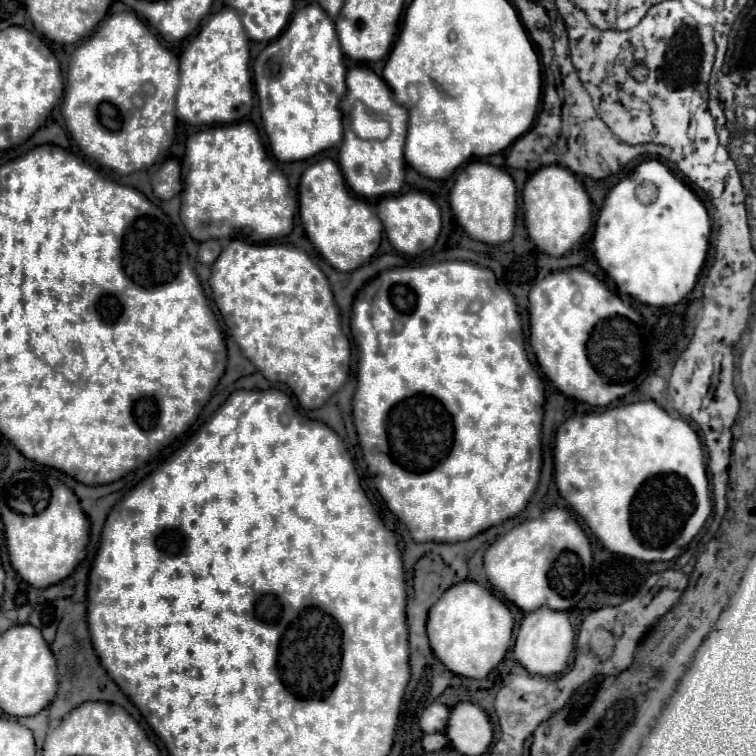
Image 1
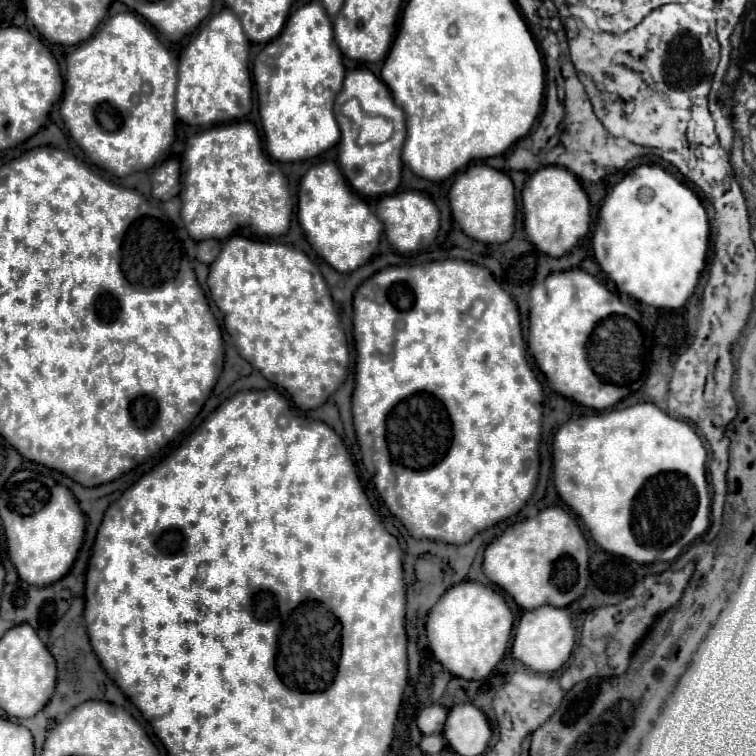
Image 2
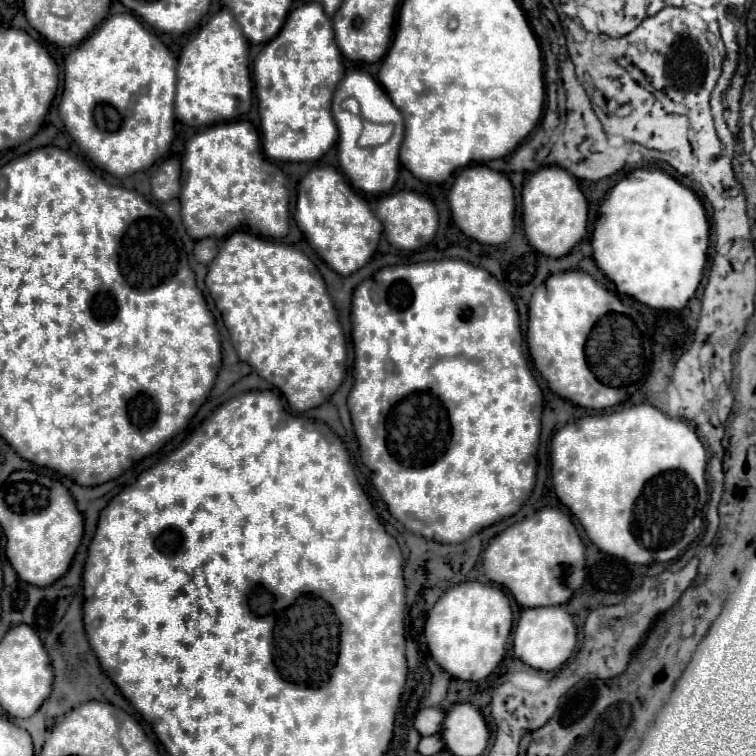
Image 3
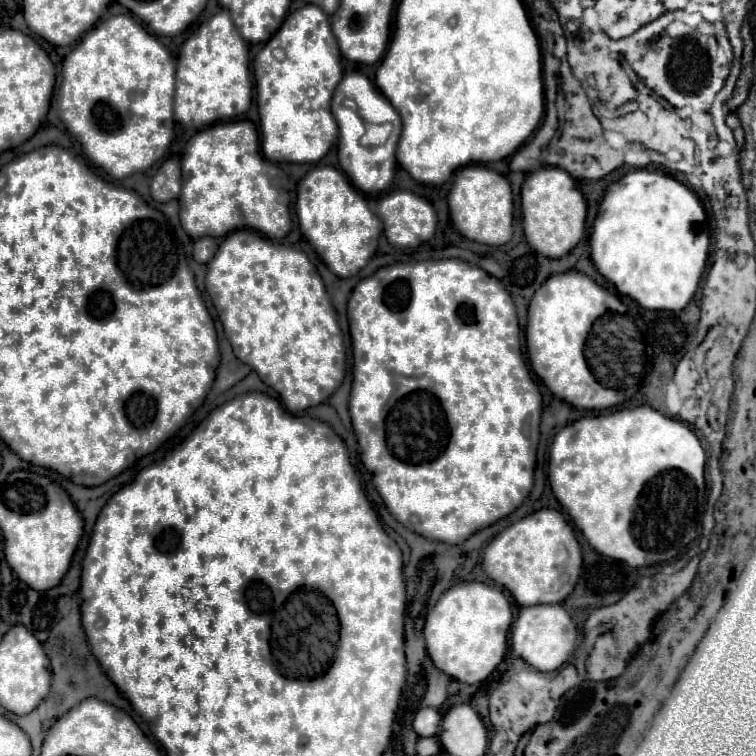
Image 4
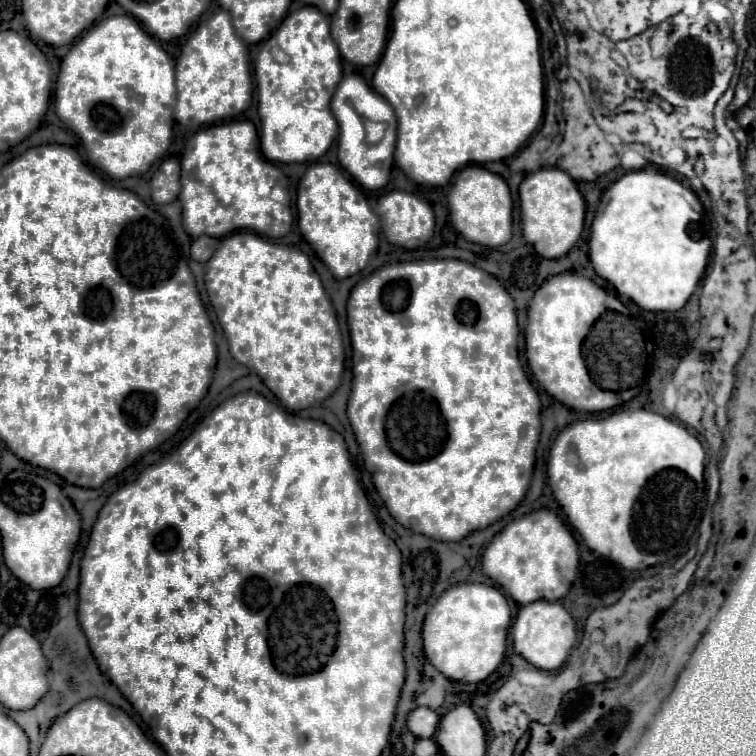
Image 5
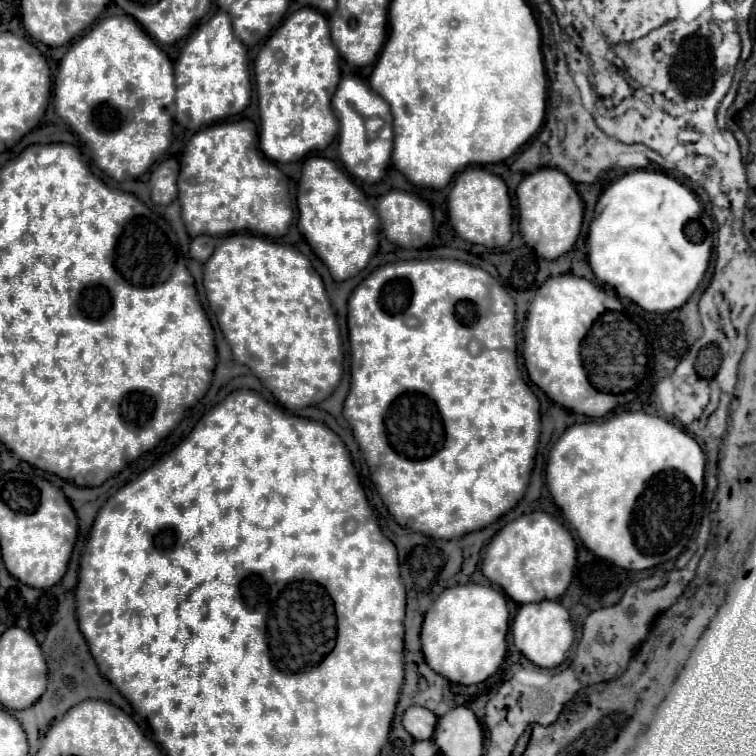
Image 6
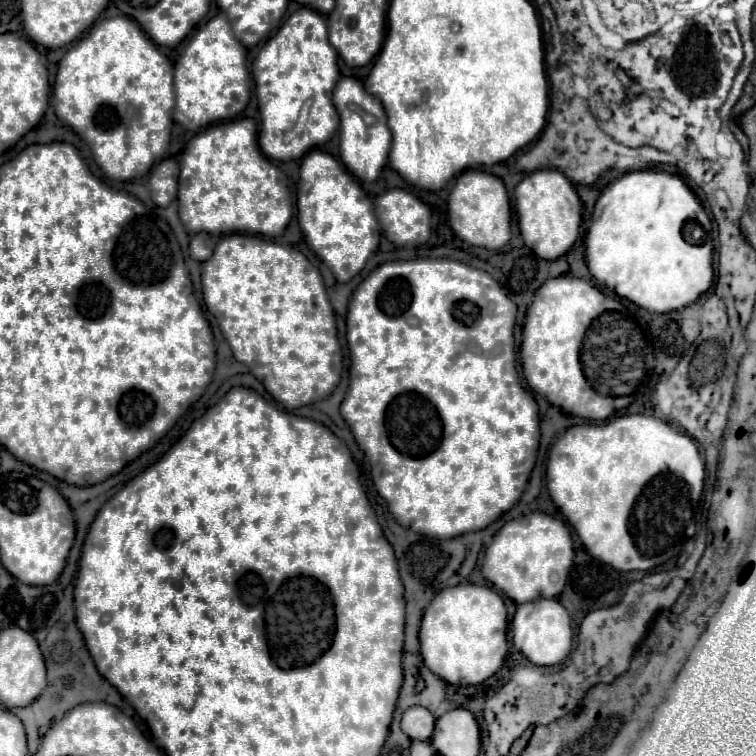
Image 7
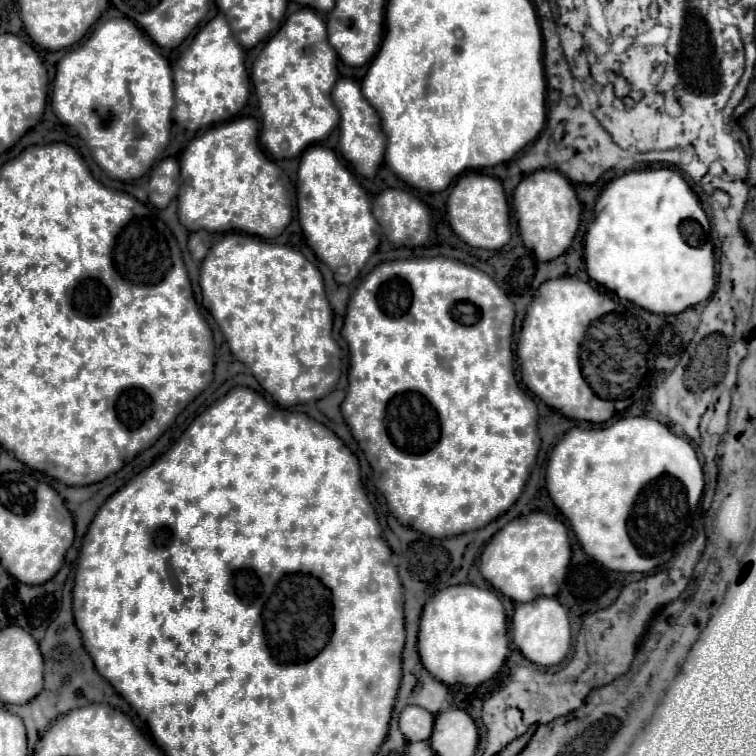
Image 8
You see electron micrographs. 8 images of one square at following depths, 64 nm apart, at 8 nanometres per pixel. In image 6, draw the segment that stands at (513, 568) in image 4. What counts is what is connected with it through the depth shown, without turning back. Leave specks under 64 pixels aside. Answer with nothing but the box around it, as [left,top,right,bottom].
[482,512,576,604]

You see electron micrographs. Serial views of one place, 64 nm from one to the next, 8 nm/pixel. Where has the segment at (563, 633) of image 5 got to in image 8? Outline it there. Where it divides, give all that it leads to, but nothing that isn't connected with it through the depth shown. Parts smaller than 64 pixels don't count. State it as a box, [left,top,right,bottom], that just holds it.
[512,598,570,666]

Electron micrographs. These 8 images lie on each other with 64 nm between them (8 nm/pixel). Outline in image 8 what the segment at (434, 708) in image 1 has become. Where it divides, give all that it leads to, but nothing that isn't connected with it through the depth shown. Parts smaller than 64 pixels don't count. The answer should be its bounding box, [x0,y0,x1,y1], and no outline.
[400,706,434,742]

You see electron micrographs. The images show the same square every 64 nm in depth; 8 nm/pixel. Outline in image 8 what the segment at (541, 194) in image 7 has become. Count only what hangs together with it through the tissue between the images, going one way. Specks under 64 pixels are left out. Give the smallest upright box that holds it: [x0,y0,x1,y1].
[514,170,580,262]

